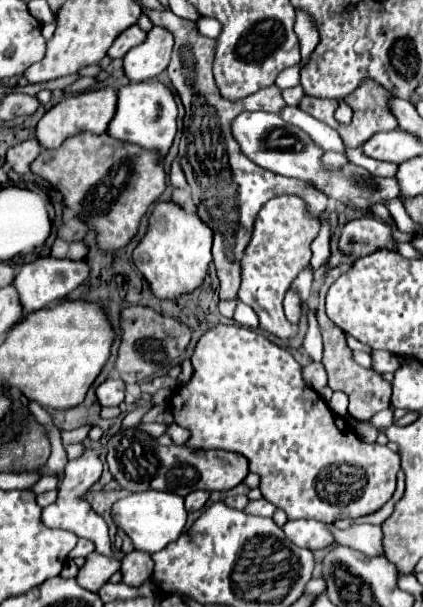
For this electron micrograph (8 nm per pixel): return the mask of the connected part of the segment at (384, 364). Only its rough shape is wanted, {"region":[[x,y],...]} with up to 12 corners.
{"region":[[373,350],[371,370],[377,374],[395,372],[399,358],[395,354]]}

